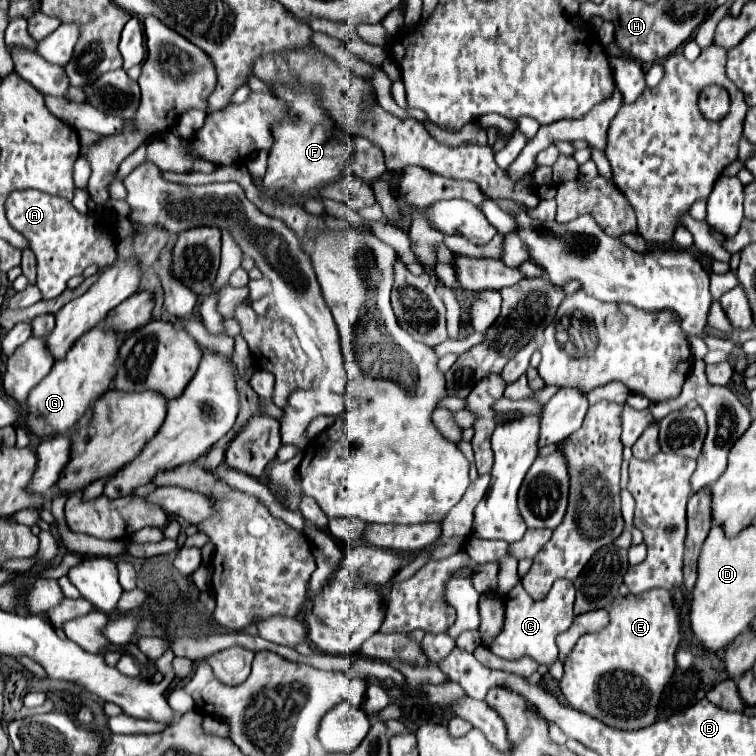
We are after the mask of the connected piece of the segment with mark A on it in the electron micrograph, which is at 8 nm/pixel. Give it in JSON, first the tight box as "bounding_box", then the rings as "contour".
{"bounding_box":[6,190,118,300],"contour":[[[18,190],[6,198],[6,218],[28,242],[30,250],[36,254],[38,272],[36,286],[46,300],[60,296],[66,290],[66,282],[80,276],[88,266],[106,268],[118,260],[114,220],[110,214],[80,214],[70,200],[60,196],[50,196],[40,190]]]}

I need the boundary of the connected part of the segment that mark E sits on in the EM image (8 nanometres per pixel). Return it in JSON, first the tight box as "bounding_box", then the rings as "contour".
{"bounding_box":[560,588,682,730],"contour":[[[652,588],[638,596],[618,596],[610,608],[610,624],[602,632],[584,634],[564,662],[560,690],[568,704],[616,730],[640,730],[656,722],[662,692],[676,670],[676,650],[682,640],[680,610],[664,588]]]}

